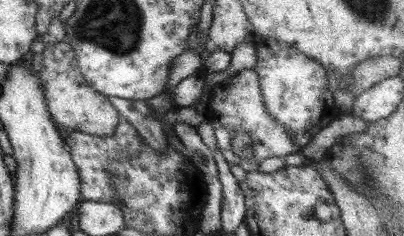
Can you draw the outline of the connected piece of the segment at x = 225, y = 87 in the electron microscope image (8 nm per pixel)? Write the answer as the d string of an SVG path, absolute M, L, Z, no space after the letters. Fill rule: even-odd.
M244 69L223 82L213 84L208 94L210 103L203 116L212 123L217 148L231 165L240 165L246 172L253 172L268 157L284 158L290 153L301 152L301 148L292 141L290 133L286 133L282 125L276 123L276 119L272 119L272 115L268 113L255 69ZM241 130L246 131L246 135L252 139L252 154L248 158L240 158L232 152L232 133Z

